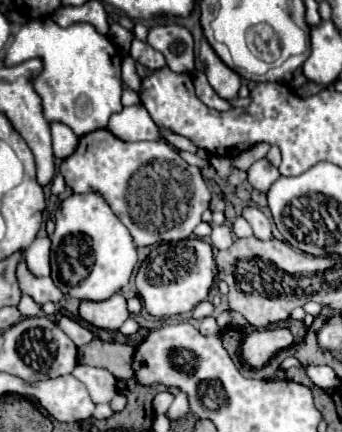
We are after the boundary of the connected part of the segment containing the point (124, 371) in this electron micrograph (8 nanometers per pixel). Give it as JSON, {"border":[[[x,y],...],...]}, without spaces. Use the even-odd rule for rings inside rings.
{"border":[[[94,338],[90,344],[78,350],[78,362],[88,366],[98,366],[110,370],[118,380],[128,380],[134,376],[132,368],[134,348],[130,344],[112,344]]]}

